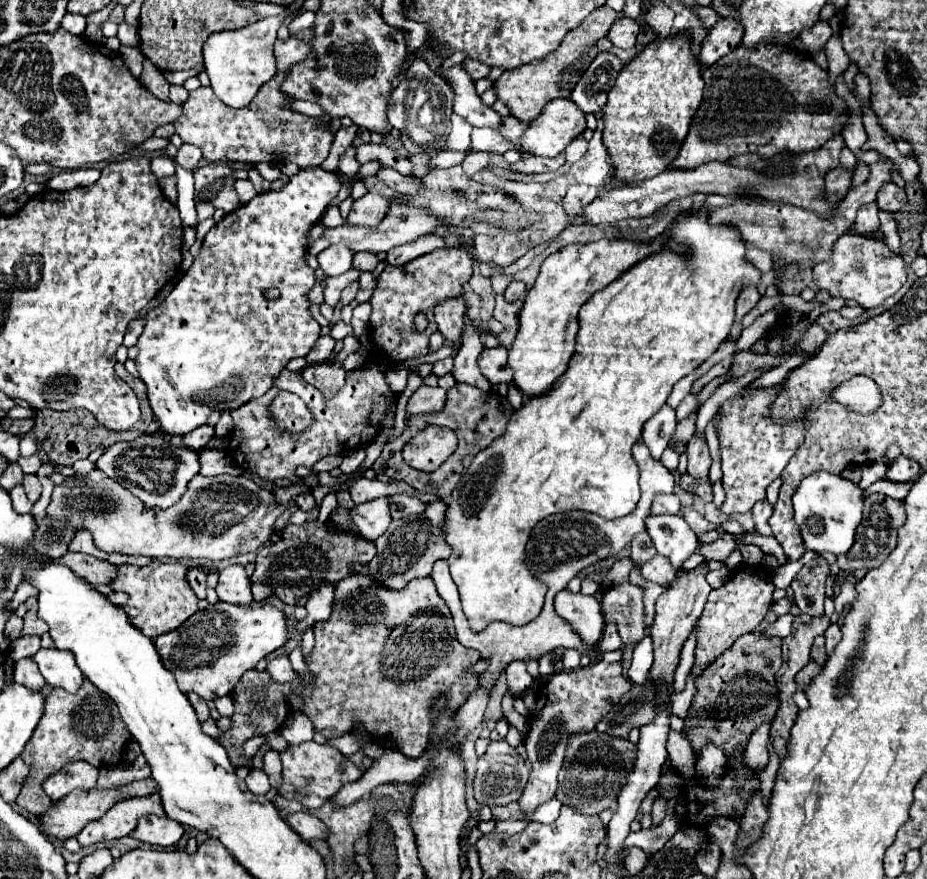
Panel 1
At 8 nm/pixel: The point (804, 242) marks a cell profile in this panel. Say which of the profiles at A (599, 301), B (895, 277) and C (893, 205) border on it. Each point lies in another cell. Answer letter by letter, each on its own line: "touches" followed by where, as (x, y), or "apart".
A: touches (731, 223)
B: touches (832, 252)
C: touches (880, 188)

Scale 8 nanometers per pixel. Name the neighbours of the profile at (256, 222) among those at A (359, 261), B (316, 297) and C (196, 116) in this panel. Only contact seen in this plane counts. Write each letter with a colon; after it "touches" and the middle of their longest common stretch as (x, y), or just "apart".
A: apart
B: touches (311, 288)
C: touches (311, 166)

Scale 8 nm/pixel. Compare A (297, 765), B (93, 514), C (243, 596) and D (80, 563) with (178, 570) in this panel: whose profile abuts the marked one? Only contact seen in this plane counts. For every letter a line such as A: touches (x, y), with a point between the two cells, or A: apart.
A: apart
B: touches (169, 560)
C: apart
D: touches (117, 576)

